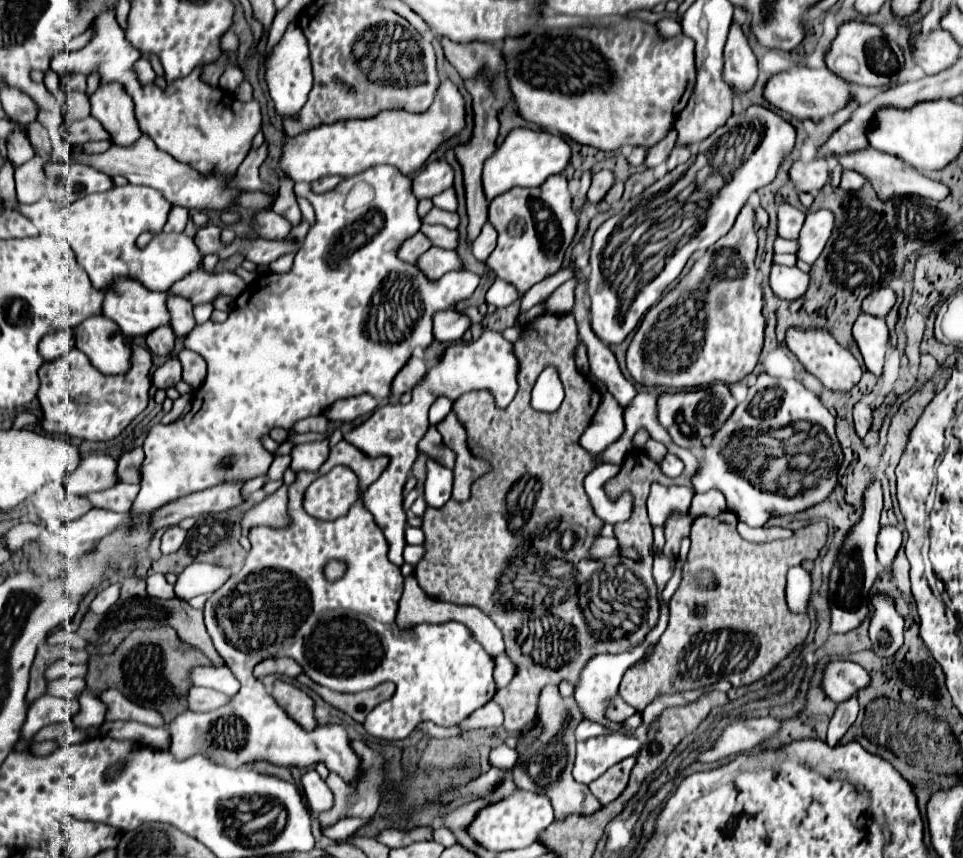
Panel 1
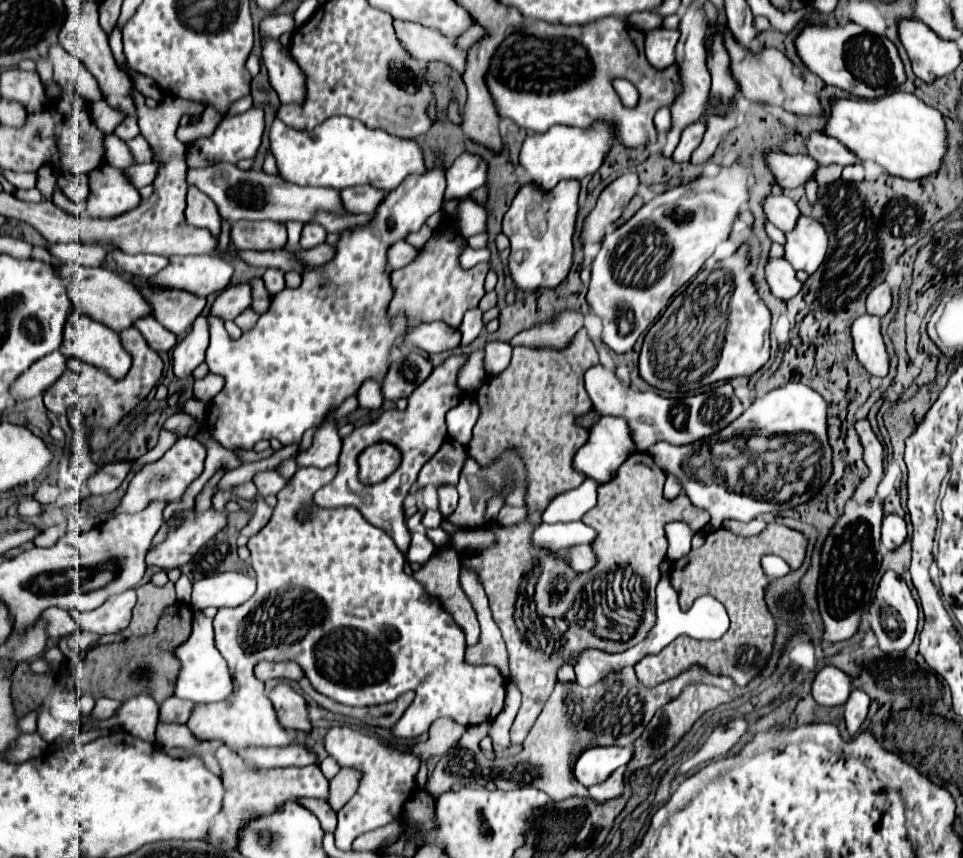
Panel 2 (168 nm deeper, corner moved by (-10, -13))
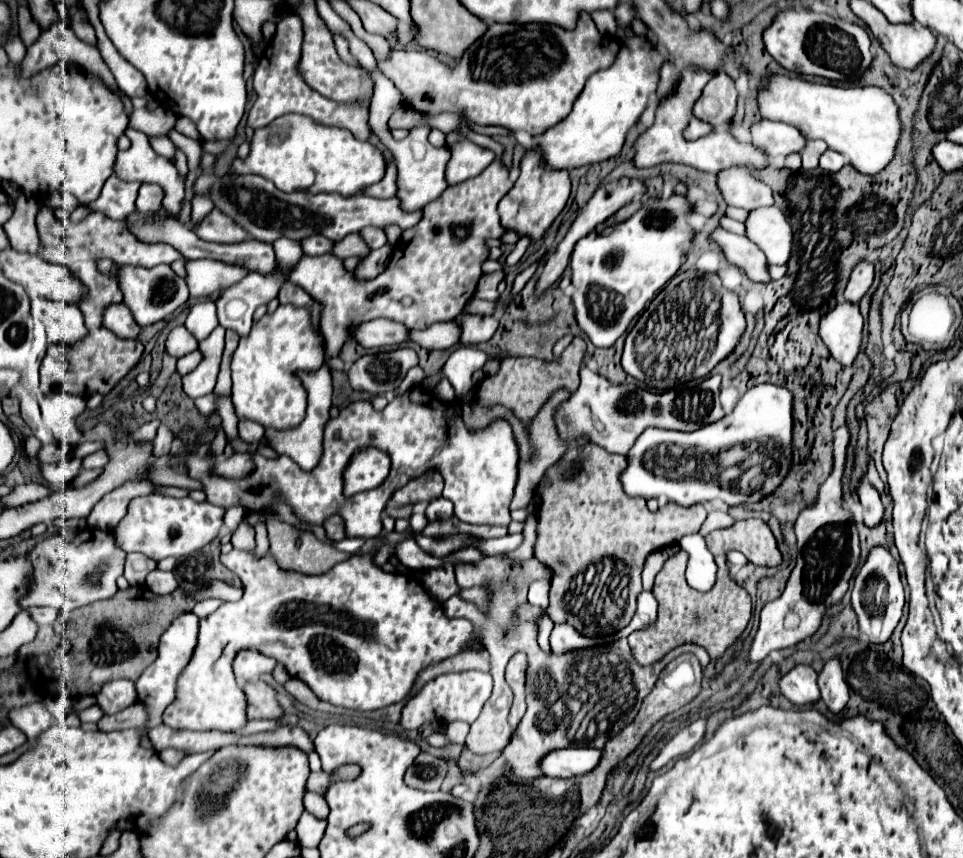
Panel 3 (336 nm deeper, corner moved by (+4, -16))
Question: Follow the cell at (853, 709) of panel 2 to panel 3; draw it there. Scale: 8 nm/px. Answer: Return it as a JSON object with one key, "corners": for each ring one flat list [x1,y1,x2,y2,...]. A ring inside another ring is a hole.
{"corners":[[838,656,824,662,818,674,818,686,820,686,820,698,834,714,838,714,848,702,848,684,844,680,844,672]]}

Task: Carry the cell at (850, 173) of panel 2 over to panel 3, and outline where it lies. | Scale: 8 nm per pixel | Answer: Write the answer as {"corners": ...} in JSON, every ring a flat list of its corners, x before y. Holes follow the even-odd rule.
{"corners":[[826,150,822,156,820,156,820,168,826,170,826,172,836,172,840,170,840,166,844,166,846,160,842,154,838,152,832,152,832,150]]}

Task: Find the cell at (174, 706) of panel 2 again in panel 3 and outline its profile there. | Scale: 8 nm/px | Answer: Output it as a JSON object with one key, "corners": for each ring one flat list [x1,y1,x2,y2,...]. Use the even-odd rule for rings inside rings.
{"corners":[[134,702,132,706,116,712,116,714,106,714,102,716,102,720,98,722,98,728,104,732,110,730,126,730,126,728,140,728,144,726,148,720,146,710,140,702]]}

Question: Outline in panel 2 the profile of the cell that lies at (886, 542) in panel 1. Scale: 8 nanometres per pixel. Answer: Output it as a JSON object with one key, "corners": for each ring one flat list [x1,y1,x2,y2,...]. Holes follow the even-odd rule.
{"corners":[[886,515,882,523,882,547,886,551,896,551,904,545,906,537,906,521,900,515]]}

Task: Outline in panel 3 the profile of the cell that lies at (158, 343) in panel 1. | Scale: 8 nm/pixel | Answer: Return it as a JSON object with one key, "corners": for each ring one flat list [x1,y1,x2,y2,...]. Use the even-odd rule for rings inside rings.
{"corners":[[124,302,108,304,108,308,104,308,104,326,120,338,138,338,140,334,140,326,134,322,132,312]]}

